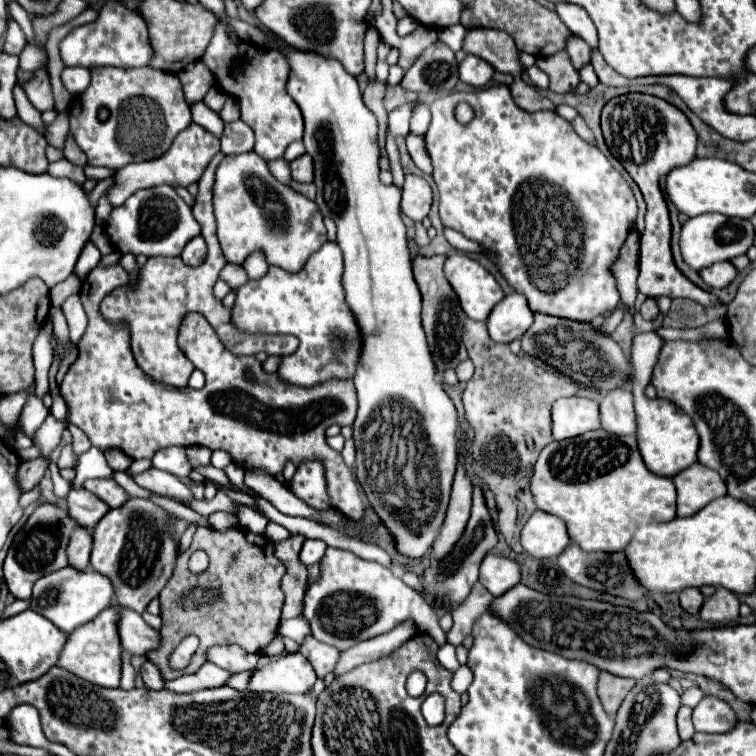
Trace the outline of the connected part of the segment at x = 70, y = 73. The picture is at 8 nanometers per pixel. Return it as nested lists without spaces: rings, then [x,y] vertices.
[[[63,68],[63,72],[61,72],[61,82],[73,96],[83,92],[87,88],[89,80],[91,80],[91,76],[89,76],[87,68]]]

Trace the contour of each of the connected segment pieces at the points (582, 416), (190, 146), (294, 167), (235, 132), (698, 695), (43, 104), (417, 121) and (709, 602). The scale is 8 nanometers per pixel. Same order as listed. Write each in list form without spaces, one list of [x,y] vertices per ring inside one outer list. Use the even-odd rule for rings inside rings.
[[[573,396],[561,398],[553,404],[553,438],[575,438],[587,430],[601,428],[599,404],[591,398]]]
[[[191,124],[189,128],[185,128],[175,142],[171,144],[169,152],[165,152],[159,160],[151,160],[151,162],[141,162],[141,164],[129,164],[123,166],[115,172],[113,176],[113,186],[107,188],[107,200],[113,208],[121,206],[133,192],[141,190],[141,188],[153,188],[159,184],[169,184],[169,186],[189,186],[193,182],[197,182],[201,178],[201,174],[205,172],[207,164],[211,162],[211,158],[219,152],[219,138],[213,136],[211,132],[203,130],[197,124]]]
[[[303,154],[301,158],[293,160],[289,166],[291,166],[293,180],[297,180],[297,182],[313,182],[313,164],[311,164],[311,156]]]
[[[235,120],[231,124],[225,124],[225,132],[221,136],[221,152],[225,156],[229,154],[241,154],[253,150],[253,132],[247,128],[243,120]]]
[[[693,686],[693,688],[689,688],[689,690],[685,690],[685,692],[683,692],[683,696],[681,696],[681,702],[683,702],[683,706],[695,708],[695,706],[701,702],[701,698],[703,698],[703,692],[701,692],[701,688],[699,688],[699,686]]]
[[[39,68],[33,72],[33,78],[25,80],[25,82],[17,82],[27,98],[31,100],[31,104],[39,110],[39,112],[45,112],[45,110],[53,110],[53,92],[51,92],[51,80],[49,80],[49,72],[47,68]]]
[[[417,104],[413,108],[413,116],[411,116],[411,132],[423,136],[427,132],[427,128],[429,128],[429,120],[431,120],[429,108],[425,104]]]
[[[717,588],[717,592],[713,596],[709,596],[701,610],[699,610],[699,618],[703,618],[705,622],[711,624],[727,624],[739,618],[739,598],[725,590],[725,588]]]

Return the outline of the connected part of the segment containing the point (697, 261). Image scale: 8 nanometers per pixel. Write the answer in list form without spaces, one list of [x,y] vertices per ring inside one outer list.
[[[701,214],[695,218],[689,218],[683,224],[681,230],[681,252],[685,262],[695,268],[701,270],[705,266],[711,266],[715,262],[723,262],[723,260],[733,260],[735,256],[747,254],[747,250],[753,246],[753,238],[755,238],[755,228],[749,220],[743,218],[729,218],[723,214]]]

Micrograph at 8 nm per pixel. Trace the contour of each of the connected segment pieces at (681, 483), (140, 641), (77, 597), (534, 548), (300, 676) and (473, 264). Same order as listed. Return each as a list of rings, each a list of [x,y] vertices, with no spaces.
[[[699,462],[679,472],[673,482],[677,488],[677,516],[691,516],[711,500],[727,494],[725,482],[719,472]]]
[[[119,608],[119,614],[121,614],[119,638],[121,638],[123,648],[131,656],[147,656],[147,652],[159,648],[161,644],[159,632],[147,626],[141,614],[127,608]]]
[[[65,566],[57,572],[51,572],[51,574],[39,578],[33,586],[33,596],[29,602],[31,602],[31,610],[45,616],[57,628],[61,628],[63,632],[69,634],[75,628],[93,620],[101,610],[105,610],[113,602],[113,596],[115,596],[115,590],[113,590],[111,580],[107,580],[107,576],[95,572],[93,568],[79,572],[71,566]]]
[[[537,510],[521,532],[521,544],[533,558],[557,558],[569,542],[565,522],[543,510]]]
[[[297,654],[281,656],[263,668],[255,669],[247,686],[252,692],[309,694],[317,676],[311,662]]]
[[[451,254],[445,262],[445,276],[473,320],[487,320],[493,306],[505,296],[495,276],[467,254]]]

